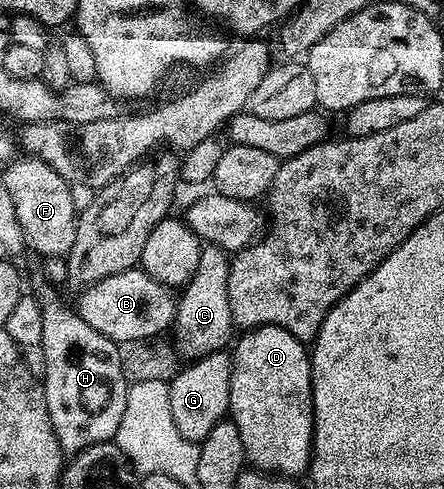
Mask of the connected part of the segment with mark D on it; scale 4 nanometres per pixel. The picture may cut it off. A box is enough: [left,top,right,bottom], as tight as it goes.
[228,325,313,471]

